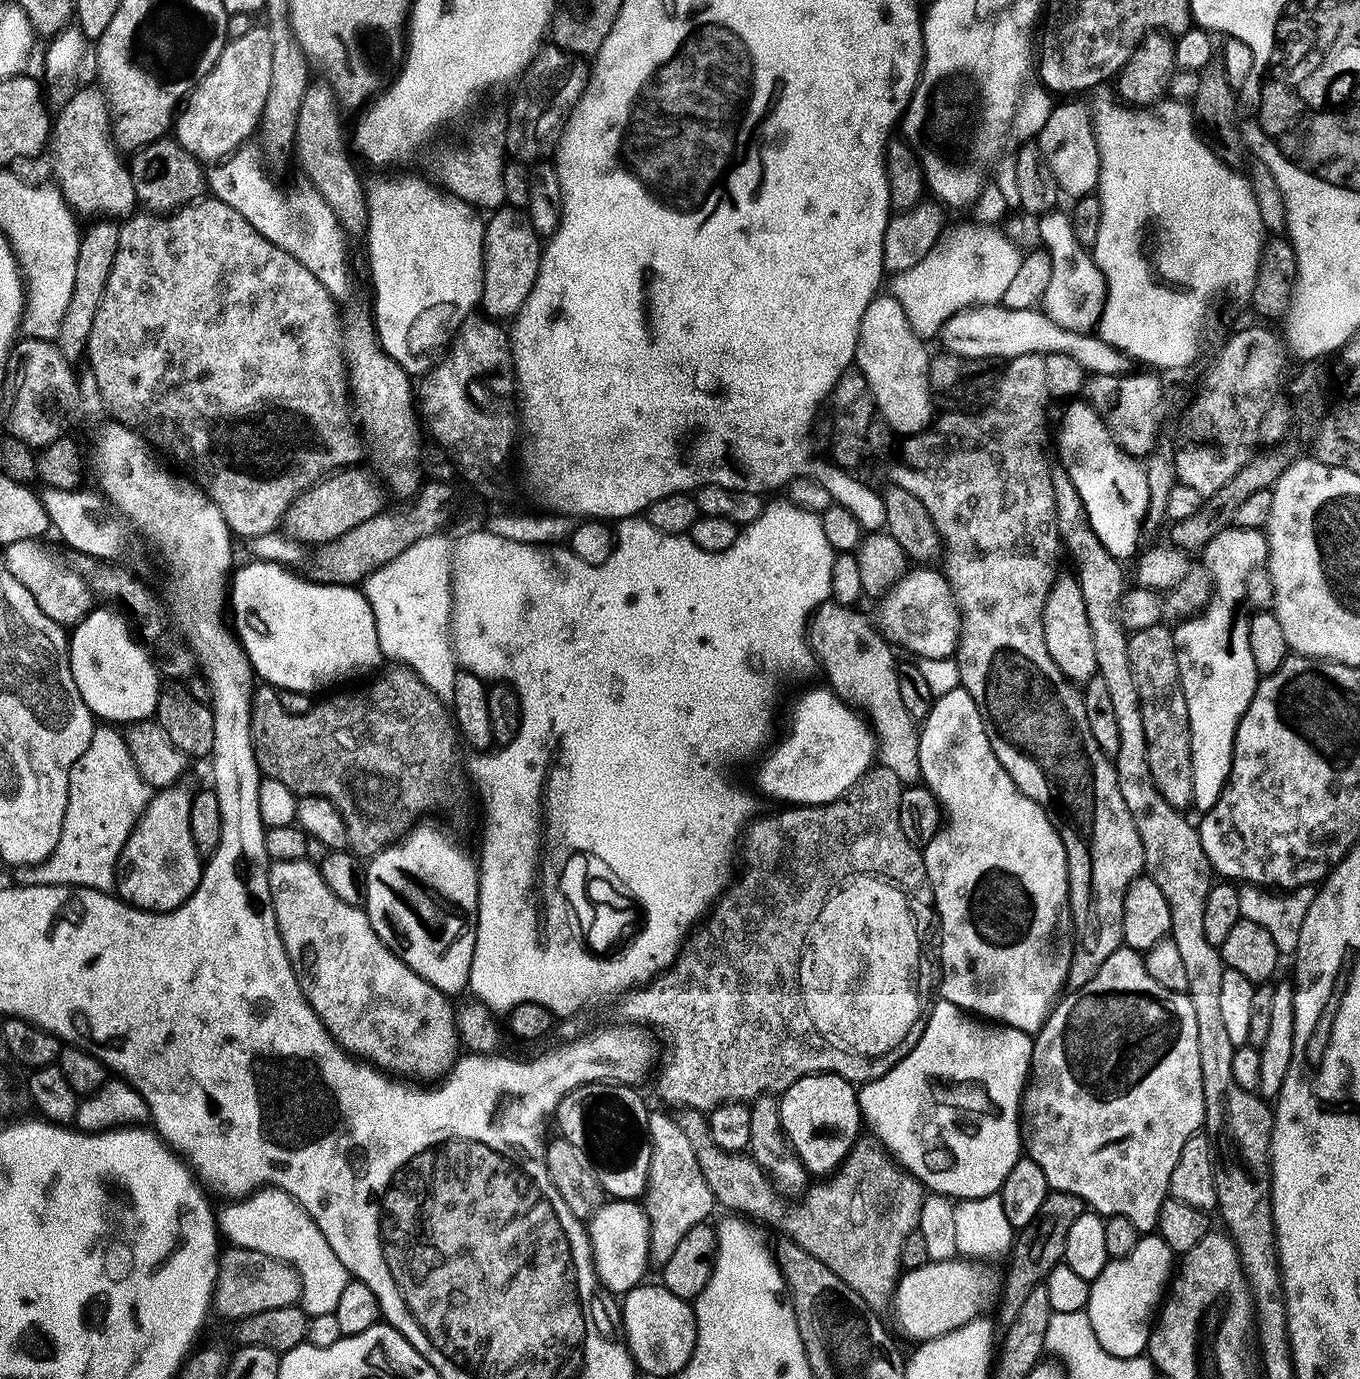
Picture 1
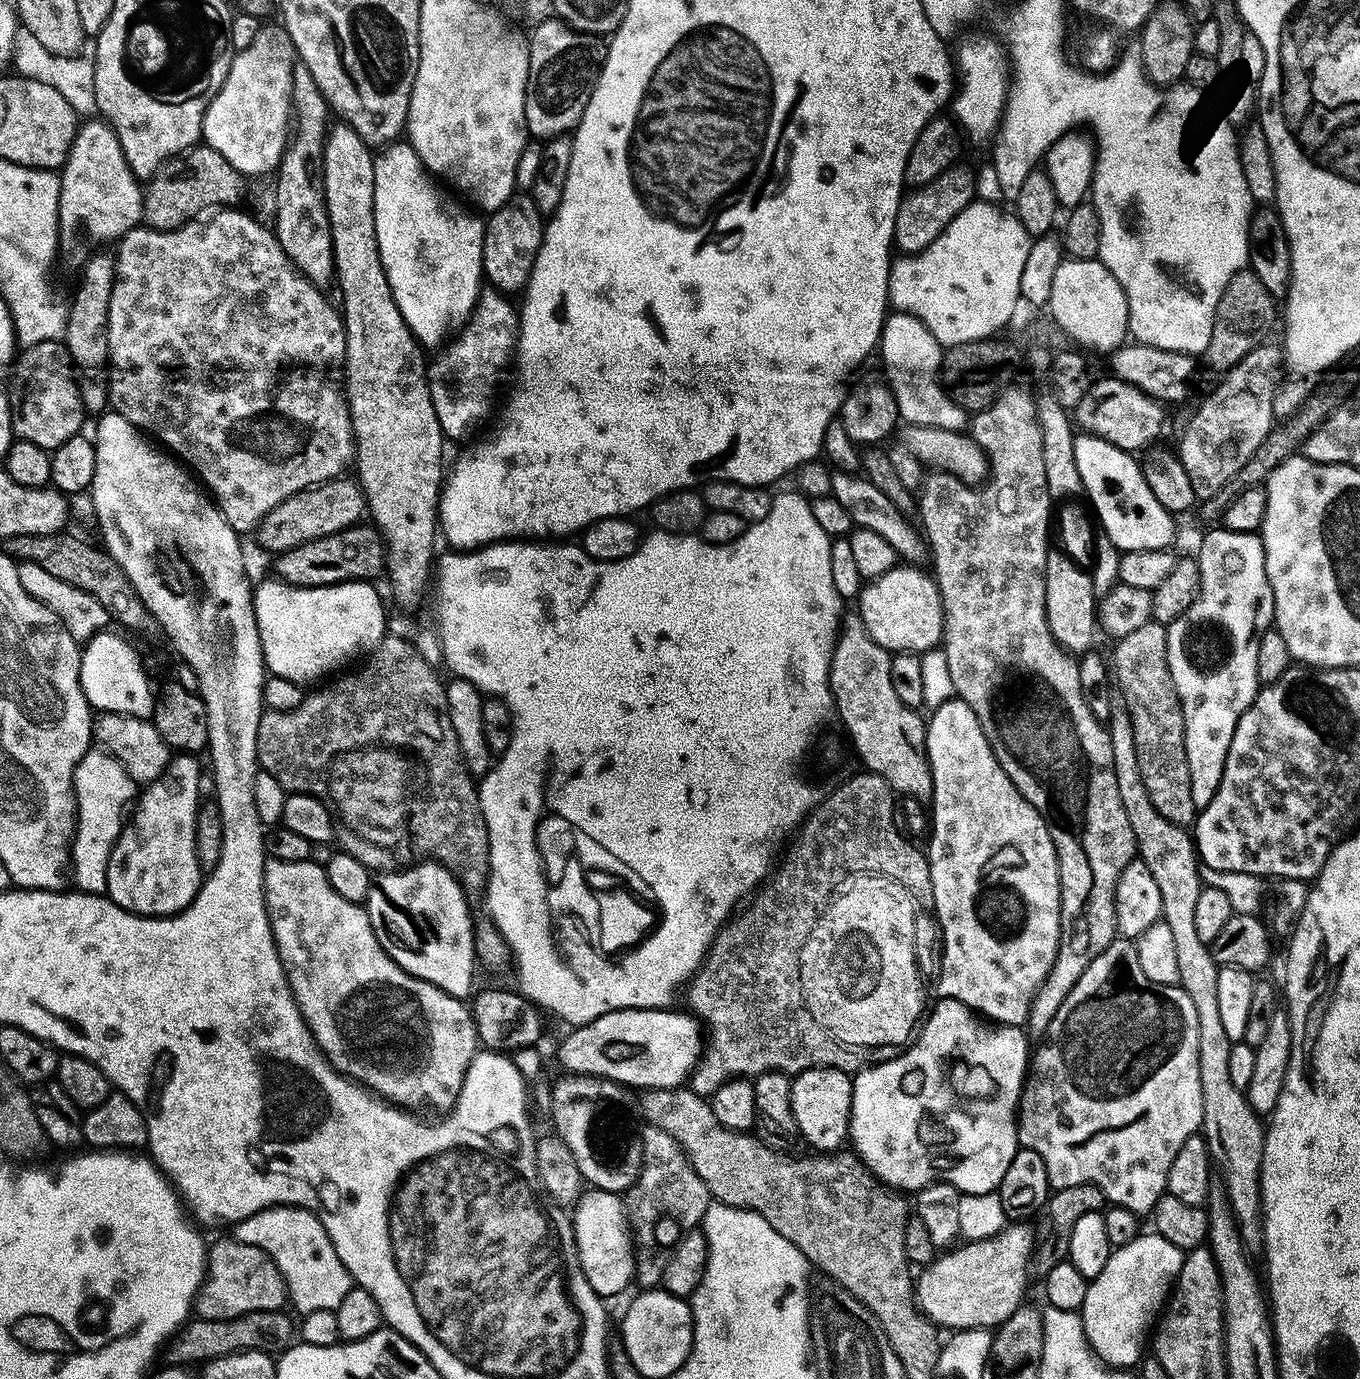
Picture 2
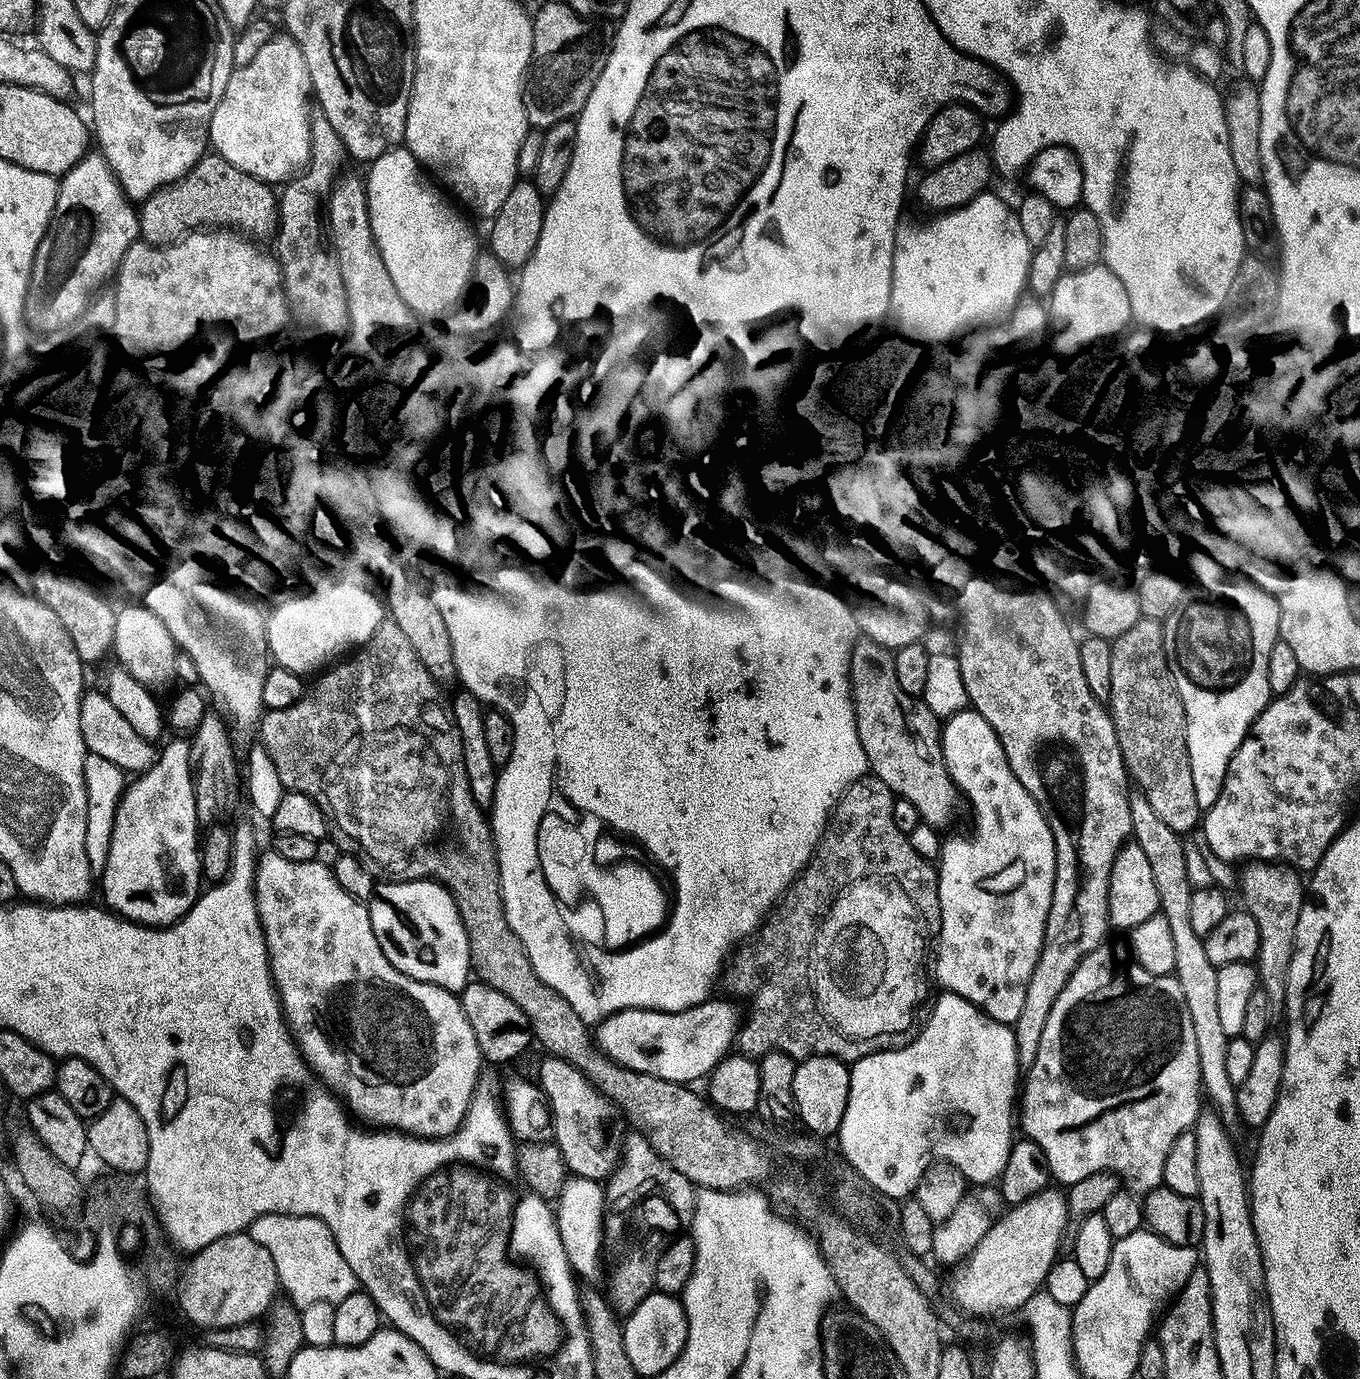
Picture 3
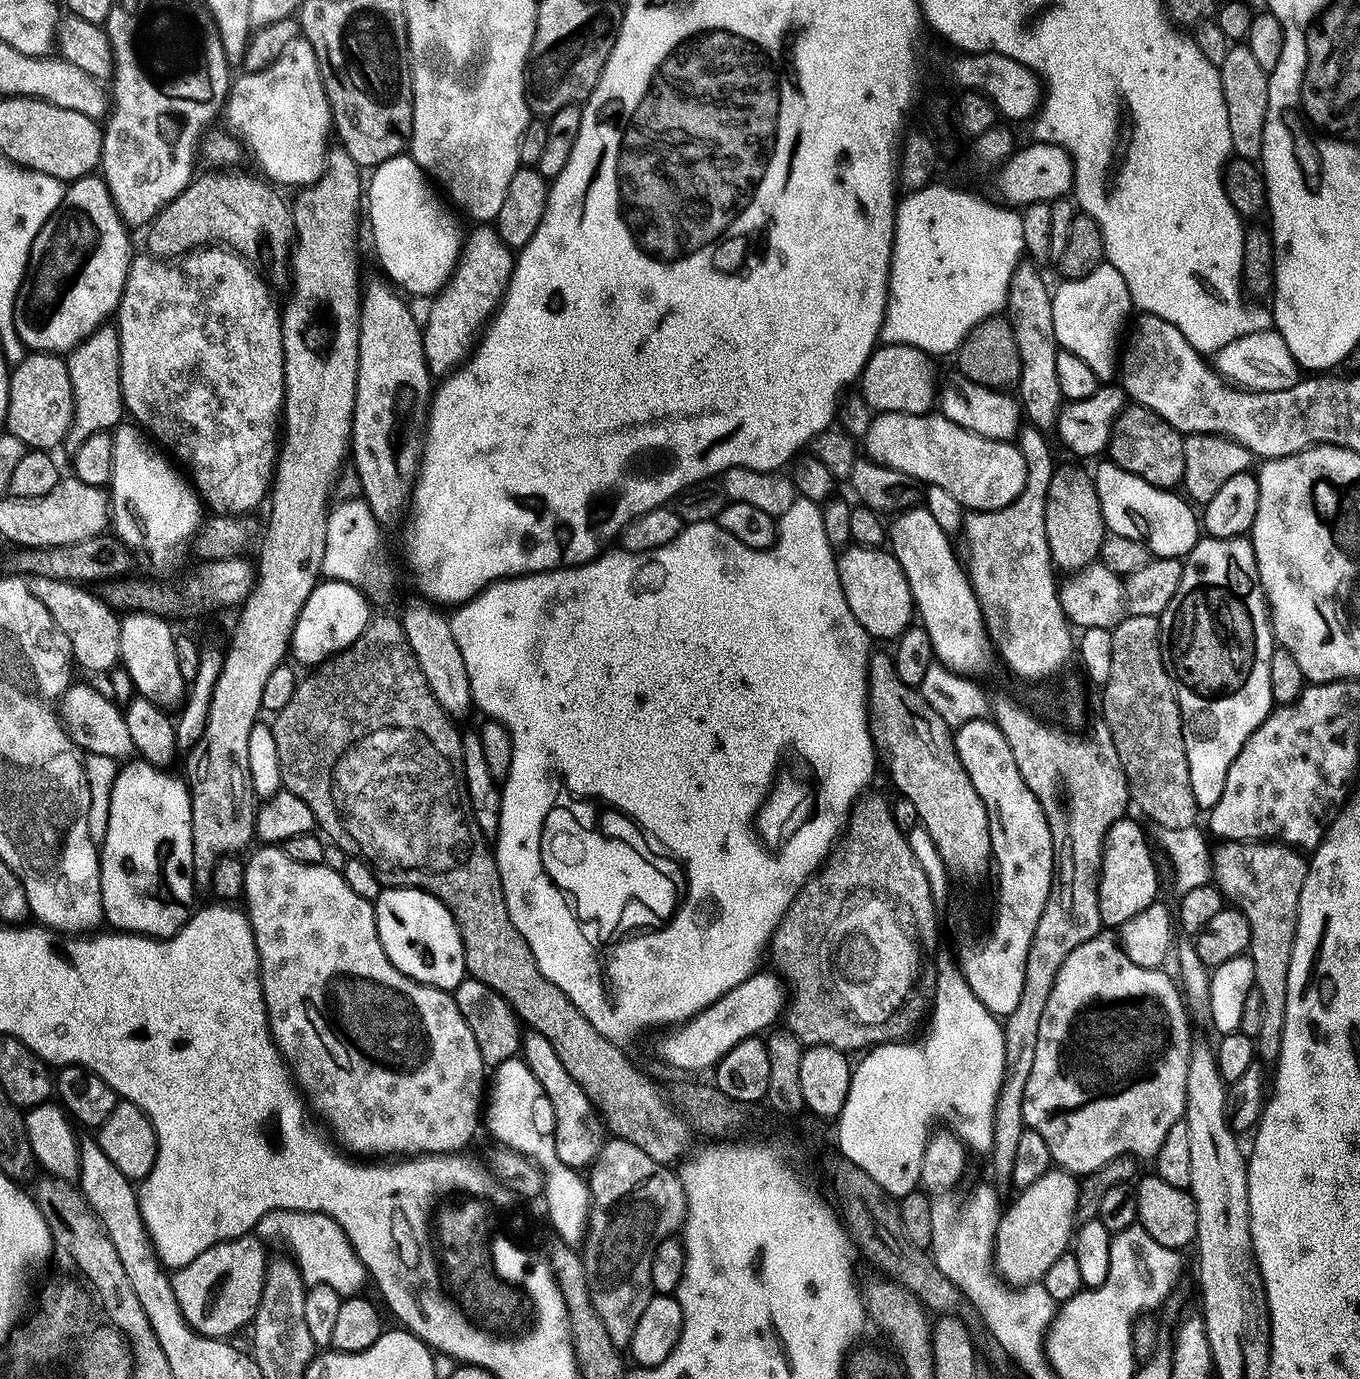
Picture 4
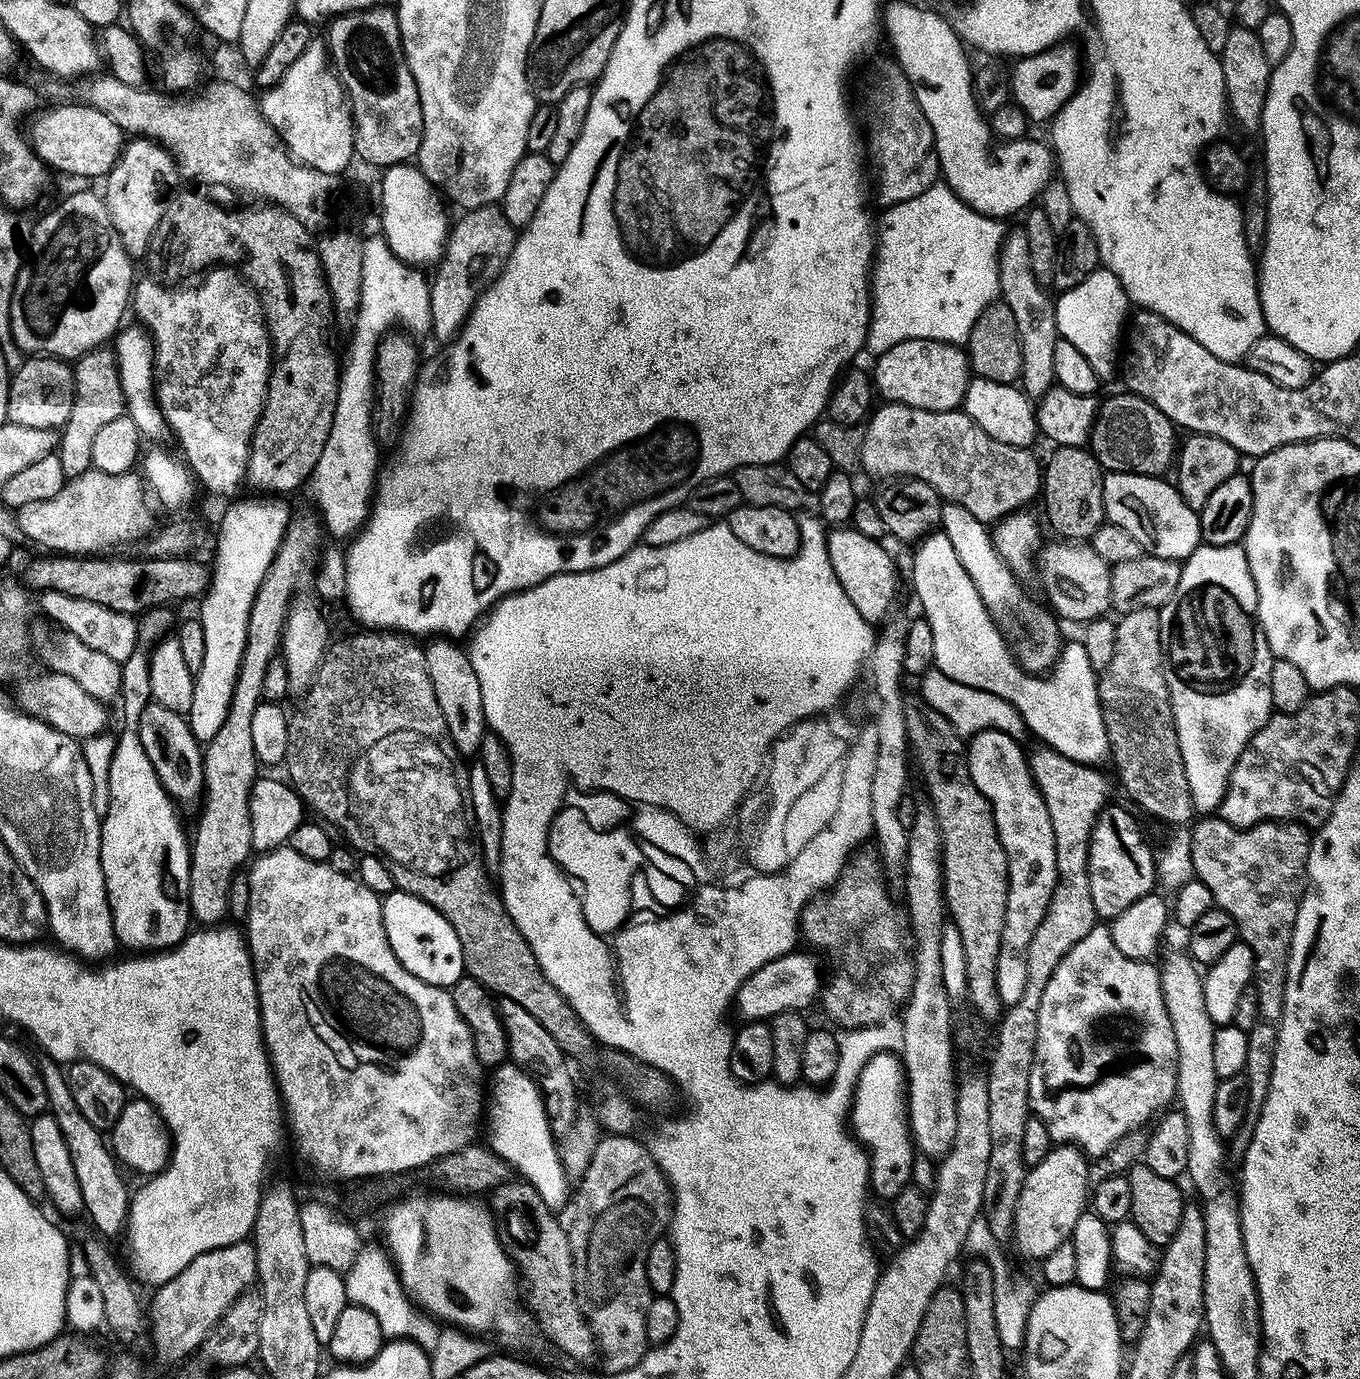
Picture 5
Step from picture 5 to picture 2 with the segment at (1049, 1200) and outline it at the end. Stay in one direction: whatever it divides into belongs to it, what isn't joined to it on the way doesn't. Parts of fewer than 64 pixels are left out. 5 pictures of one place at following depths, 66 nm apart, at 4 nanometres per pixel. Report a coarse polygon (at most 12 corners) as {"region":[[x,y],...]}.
{"region":[[1028,1224],[937,1255],[915,1277],[941,1329],[992,1330],[1026,1300]]}

